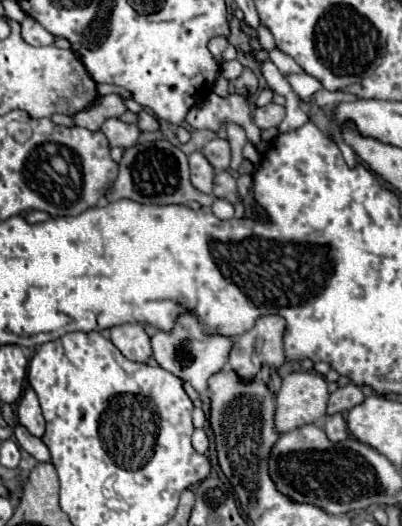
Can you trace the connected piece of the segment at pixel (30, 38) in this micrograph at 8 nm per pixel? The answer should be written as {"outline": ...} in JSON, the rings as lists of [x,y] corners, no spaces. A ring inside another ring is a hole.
{"outline":[[[32,17],[22,21],[22,37],[30,45],[54,45],[54,47],[74,51],[70,41],[66,41],[62,37],[54,37],[52,33],[46,33],[46,29],[42,29],[42,25],[38,25],[38,21],[34,21]]]}

